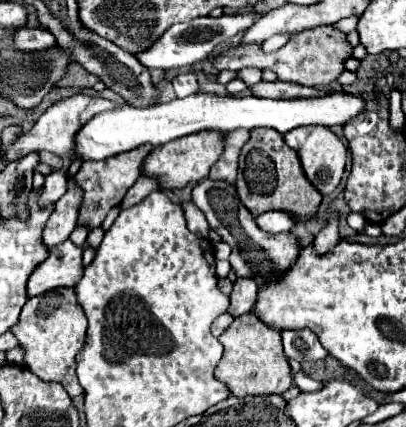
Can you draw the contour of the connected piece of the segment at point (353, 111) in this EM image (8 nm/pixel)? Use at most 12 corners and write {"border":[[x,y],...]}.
{"border":[[192,94],[118,106],[78,134],[104,160],[200,130],[344,126],[360,94],[272,100]]}

